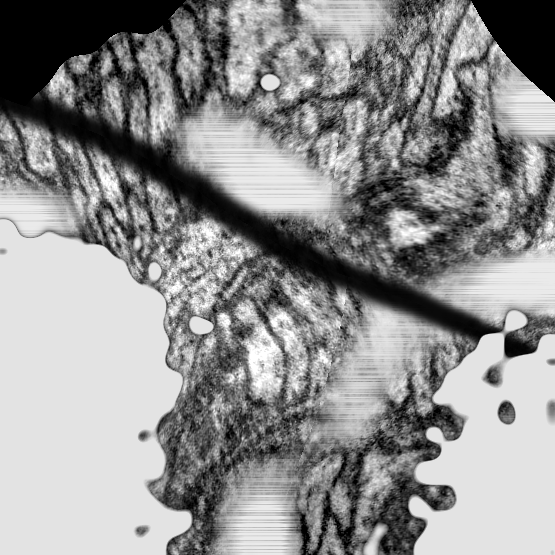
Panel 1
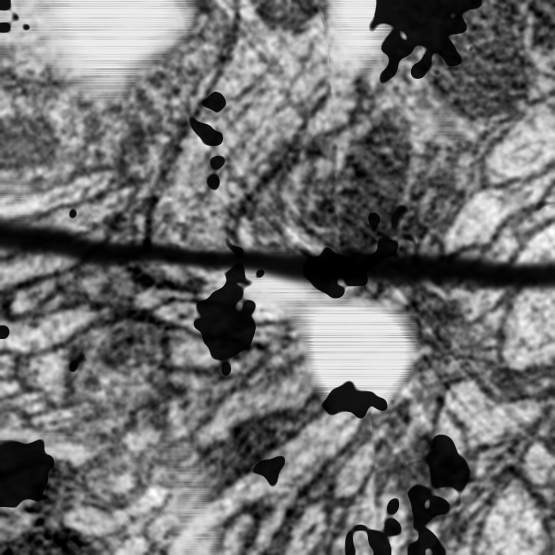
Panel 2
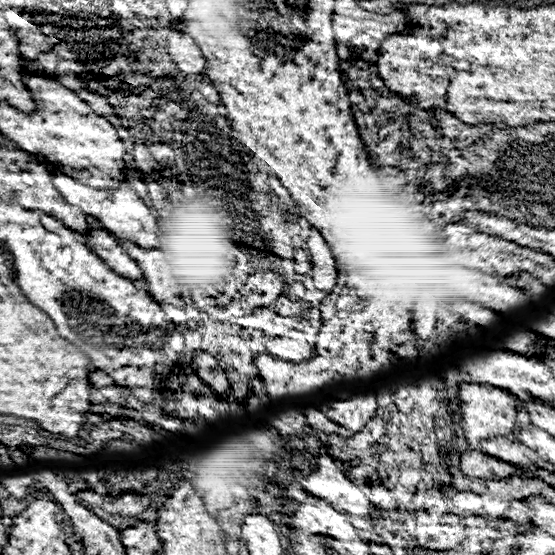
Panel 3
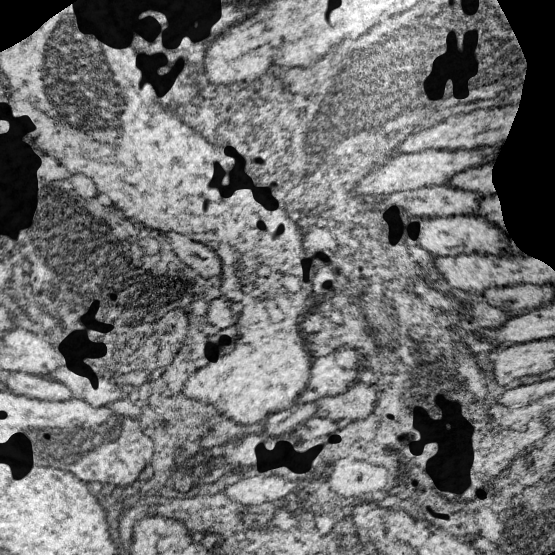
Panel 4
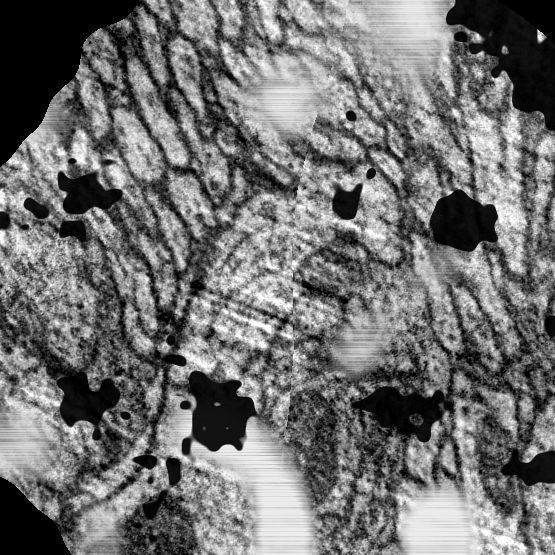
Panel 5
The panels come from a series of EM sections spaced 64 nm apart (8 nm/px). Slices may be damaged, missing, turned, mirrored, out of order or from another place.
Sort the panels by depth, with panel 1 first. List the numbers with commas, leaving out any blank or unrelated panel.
1, 5, 2, 3, 4

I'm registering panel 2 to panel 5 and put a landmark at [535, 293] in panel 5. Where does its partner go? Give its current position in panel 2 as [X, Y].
[436, 394]

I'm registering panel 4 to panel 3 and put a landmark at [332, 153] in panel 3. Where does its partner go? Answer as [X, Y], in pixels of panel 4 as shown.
[196, 173]

